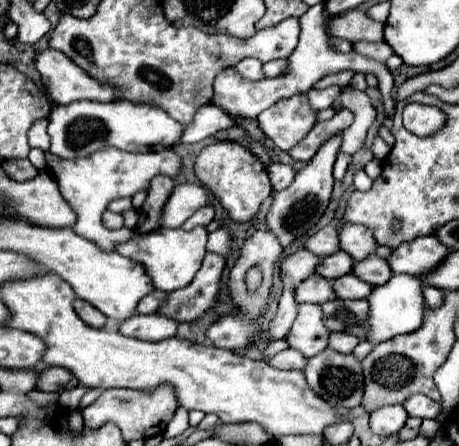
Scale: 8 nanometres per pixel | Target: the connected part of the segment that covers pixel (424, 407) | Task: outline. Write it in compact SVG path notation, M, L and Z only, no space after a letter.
M415 394L415 396L411 396L405 404L403 404L403 408L407 410L407 414L409 416L417 416L417 418L437 418L439 414L441 414L441 404L437 404L437 402L433 402L431 398L427 398L425 394Z

